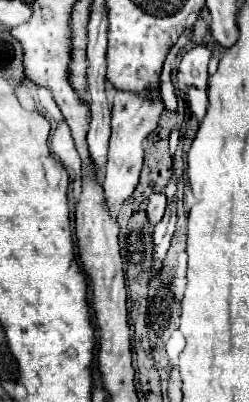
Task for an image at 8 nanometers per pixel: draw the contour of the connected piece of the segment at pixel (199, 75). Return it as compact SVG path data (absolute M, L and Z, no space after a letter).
M196 45L196 47L188 49L180 61L180 67L178 67L178 85L206 89L206 85L208 85L208 61L210 61L208 47Z

